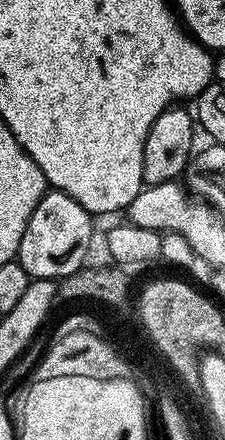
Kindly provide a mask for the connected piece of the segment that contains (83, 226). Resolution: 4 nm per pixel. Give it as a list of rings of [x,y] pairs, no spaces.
[[[45,192],[34,214],[30,214],[30,222],[26,222],[18,253],[19,262],[27,270],[29,277],[32,280],[59,281],[85,267],[87,260],[84,259],[92,244],[92,220],[93,213],[87,212],[65,192]]]

